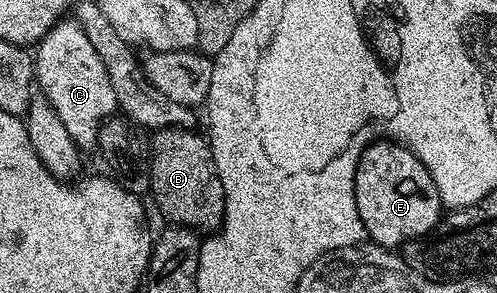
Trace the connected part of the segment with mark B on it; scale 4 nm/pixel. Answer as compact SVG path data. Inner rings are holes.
M171 126L165 130L155 131L150 138L150 155L152 160L147 163L148 172L151 178L150 197L156 201L156 206L160 209L160 214L164 218L169 218L169 223L177 226L187 226L197 232L215 232L224 224L224 189L222 188L222 180L218 180L218 168L214 164L214 152L212 145L208 143L207 137L203 133L195 134L197 131L192 128L185 128L182 126Z

